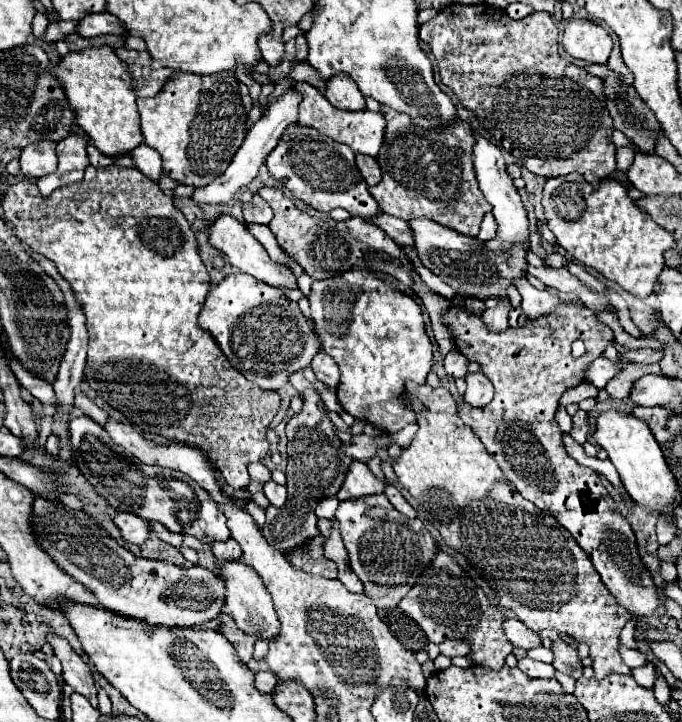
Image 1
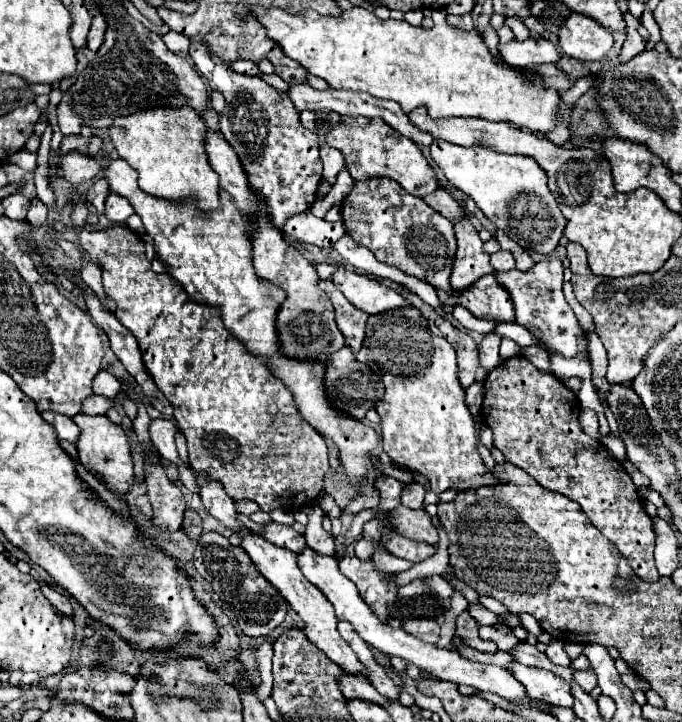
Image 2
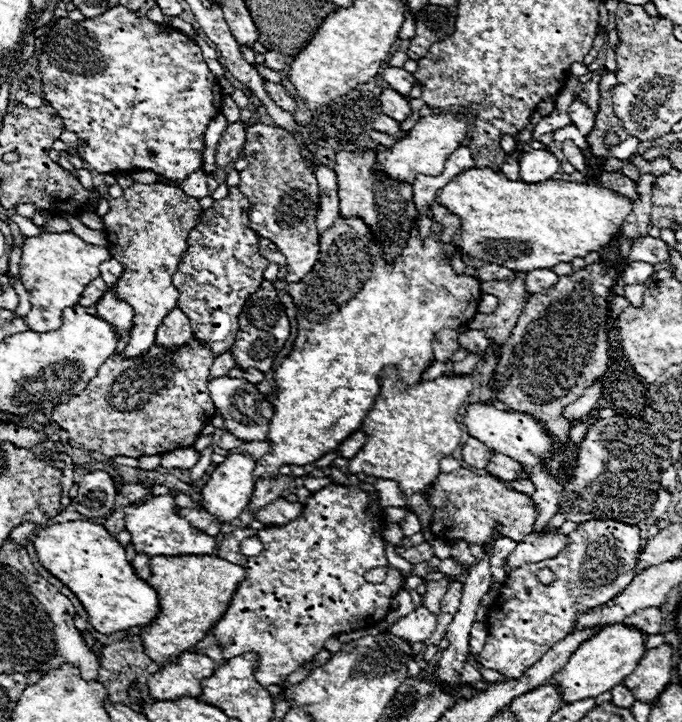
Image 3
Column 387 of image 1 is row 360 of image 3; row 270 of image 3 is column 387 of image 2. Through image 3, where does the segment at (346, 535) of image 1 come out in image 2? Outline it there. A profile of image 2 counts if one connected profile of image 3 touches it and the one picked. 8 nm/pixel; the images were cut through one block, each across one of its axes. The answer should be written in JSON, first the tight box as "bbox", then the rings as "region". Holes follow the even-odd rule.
{"bbox":[340,556,398,622],"region":[[[344,556],[340,560],[340,572],[346,574],[358,588],[362,600],[372,608],[372,612],[386,622],[388,606],[398,598],[398,584],[392,576],[380,572],[372,560],[360,560],[358,556]]]}

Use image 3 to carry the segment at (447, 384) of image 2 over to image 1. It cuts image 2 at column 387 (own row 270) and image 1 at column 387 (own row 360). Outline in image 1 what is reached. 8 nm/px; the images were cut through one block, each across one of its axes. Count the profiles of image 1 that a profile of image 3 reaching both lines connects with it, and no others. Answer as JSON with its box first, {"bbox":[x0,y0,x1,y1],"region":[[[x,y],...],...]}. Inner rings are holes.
{"bbox":[308,268,434,434],"region":[[[352,268],[330,280],[316,280],[308,300],[322,348],[336,360],[342,374],[336,388],[340,406],[388,434],[412,424],[416,420],[414,410],[404,406],[400,396],[406,380],[426,382],[434,352],[416,300],[364,268]]]}

